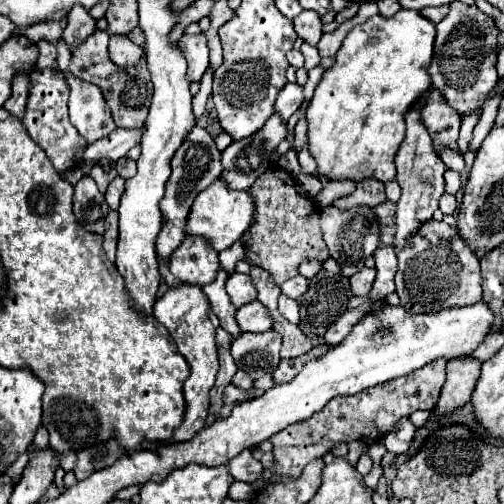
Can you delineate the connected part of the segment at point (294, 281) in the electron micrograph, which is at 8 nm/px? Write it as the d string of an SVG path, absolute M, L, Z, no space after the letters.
M295 276L295 278L291 278L291 280L281 284L281 292L287 294L289 298L303 296L307 292L307 288L309 288L309 280L303 278L303 276Z

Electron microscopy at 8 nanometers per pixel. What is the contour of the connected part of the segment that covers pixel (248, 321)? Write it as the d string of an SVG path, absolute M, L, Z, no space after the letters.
M259 300L241 306L235 312L235 318L243 332L267 332L273 328L273 320Z

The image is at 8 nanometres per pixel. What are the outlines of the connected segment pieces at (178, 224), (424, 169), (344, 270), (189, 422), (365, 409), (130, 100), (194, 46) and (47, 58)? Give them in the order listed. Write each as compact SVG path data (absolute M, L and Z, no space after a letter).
M193 126L191 134L187 134L185 142L179 146L171 160L171 176L165 186L165 196L159 202L161 214L163 214L163 226L161 234L157 236L157 254L161 258L169 258L171 252L185 240L185 222L191 210L191 204L199 192L203 192L207 186L211 186L219 174L221 174L221 152L215 148L215 142L211 134L199 126Z
M421 96L415 104L413 110L409 110L409 114L405 114L405 122L407 122L407 136L395 156L395 164L397 164L397 182L401 186L401 198L397 202L397 244L395 248L401 250L407 242L407 238L417 232L417 228L427 222L433 212L439 208L439 198L445 192L445 182L443 182L443 172L445 172L445 164L443 160L437 156L431 136L425 128L425 124L421 122L421 106L425 106L427 98Z
M327 206L321 210L321 232L323 232L323 240L329 248L331 258L341 266L341 276L349 278L355 272L363 270L365 266L365 258L371 256L375 252L375 248L379 246L379 226L375 222L375 214L373 208L369 206L355 206L349 210L339 210L335 206Z
M181 284L175 290L167 290L153 306L153 316L169 330L169 334L179 346L179 352L185 356L191 368L191 374L183 384L183 394L187 404L185 418L181 426L175 430L173 442L185 442L193 438L205 426L209 414L209 390L215 384L219 362L217 362L217 348L215 348L215 326L211 324L207 310L209 310L209 302L201 292L201 286L189 286L189 284Z
M437 358L437 362L429 362L421 370L407 374L405 378L393 378L393 382L385 382L385 386L371 386L369 390L361 390L361 394L333 398L325 404L325 408L313 414L305 422L297 422L271 438L273 444L273 466L265 468L261 480L253 482L253 490L261 490L261 486L283 482L285 478L299 478L301 470L315 458L323 458L331 446L339 442L361 440L365 444L383 440L395 424L411 416L415 410L433 410L435 402L439 400L441 386L445 382L445 364L447 358Z
M97 30L93 36L89 36L83 44L79 44L73 52L71 58L71 66L69 70L77 76L83 78L85 82L97 84L107 100L107 104L113 110L113 120L119 128L141 128L145 124L149 106L151 106L151 94L153 94L153 84L149 78L149 70L145 66L145 62L139 62L133 70L125 70L115 66L109 60L109 52L107 52L107 42L109 42L109 34L103 30Z
M185 34L177 46L181 46L181 52L185 54L185 60L187 60L189 82L199 82L203 72L209 66L209 48L207 48L205 34L199 34L199 36Z
M37 42L37 48L41 52L37 68L57 68L57 48L49 42Z

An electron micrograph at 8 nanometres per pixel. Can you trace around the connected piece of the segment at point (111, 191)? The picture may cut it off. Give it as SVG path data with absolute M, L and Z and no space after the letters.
M115 178L111 184L109 184L109 188L107 188L107 192L105 192L105 198L107 198L107 204L109 204L109 208L111 210L117 210L119 208L119 200L121 200L121 194L123 194L123 178Z

